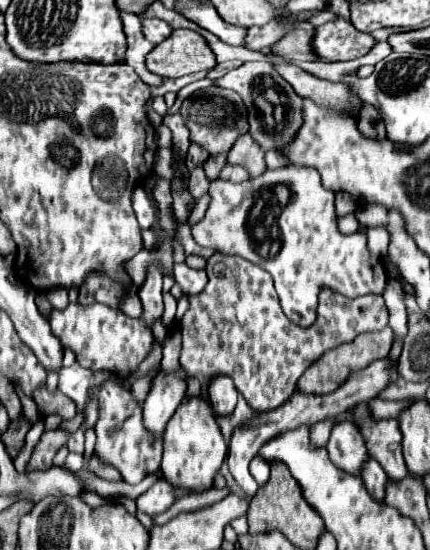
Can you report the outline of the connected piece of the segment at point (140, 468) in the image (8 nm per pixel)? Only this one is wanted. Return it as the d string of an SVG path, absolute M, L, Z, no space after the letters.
M105 382L99 394L99 422L95 426L97 442L95 442L95 456L101 464L115 464L115 468L125 468L127 482L141 482L147 474L157 472L161 466L161 438L159 444L151 434L141 426L141 404L135 404L129 390L119 382Z

